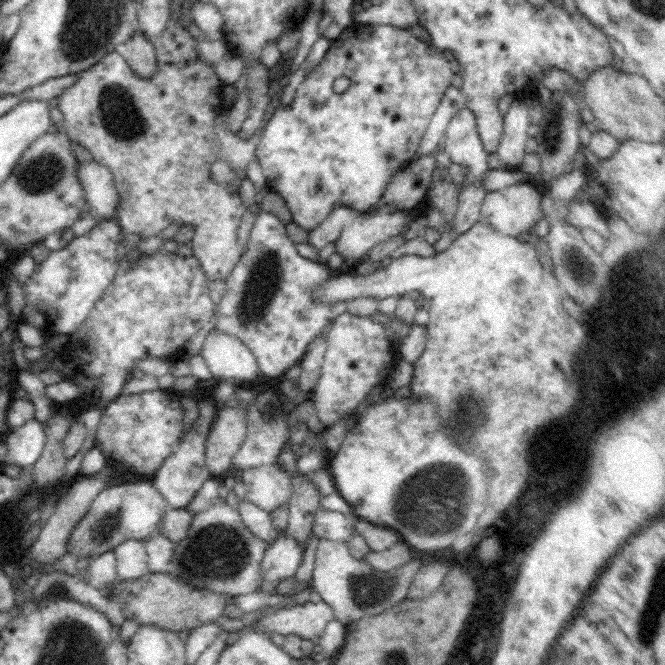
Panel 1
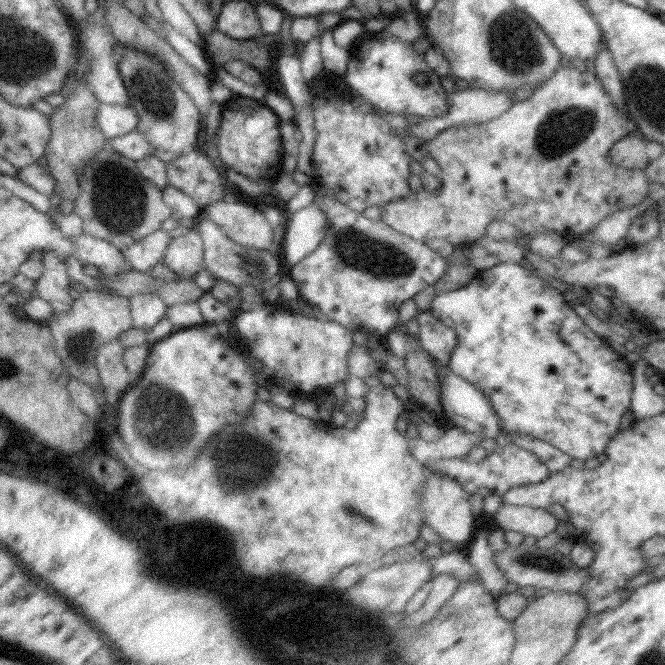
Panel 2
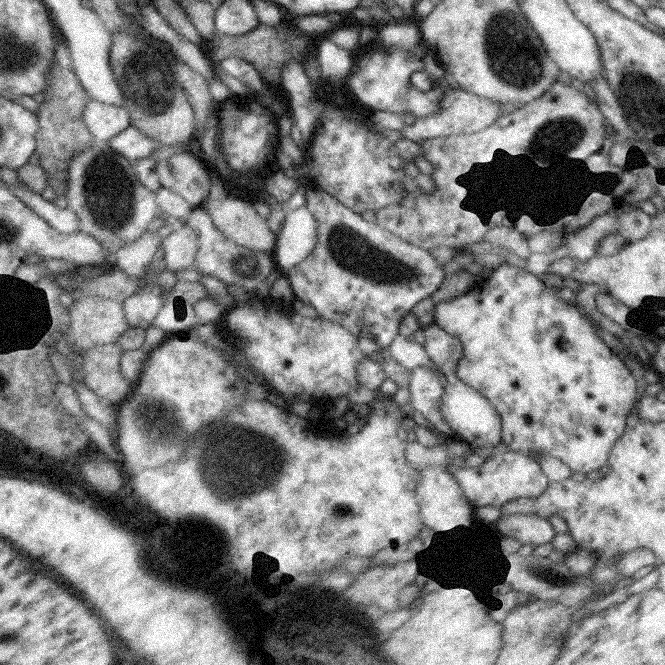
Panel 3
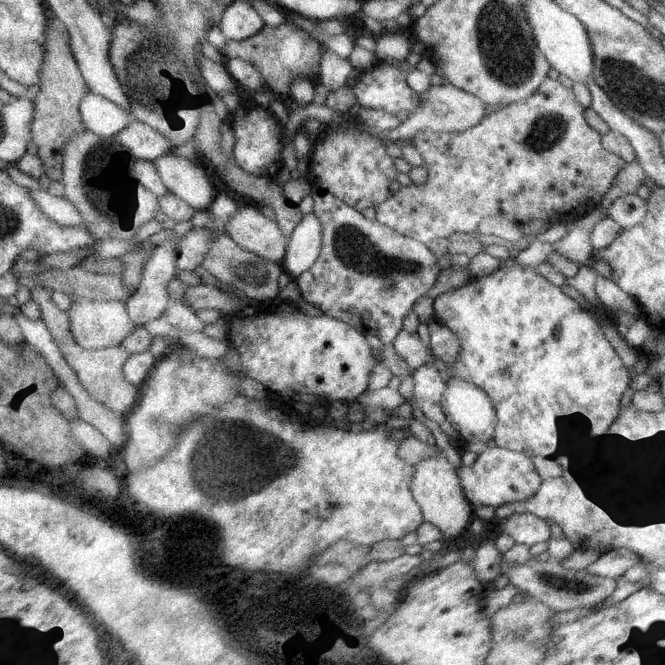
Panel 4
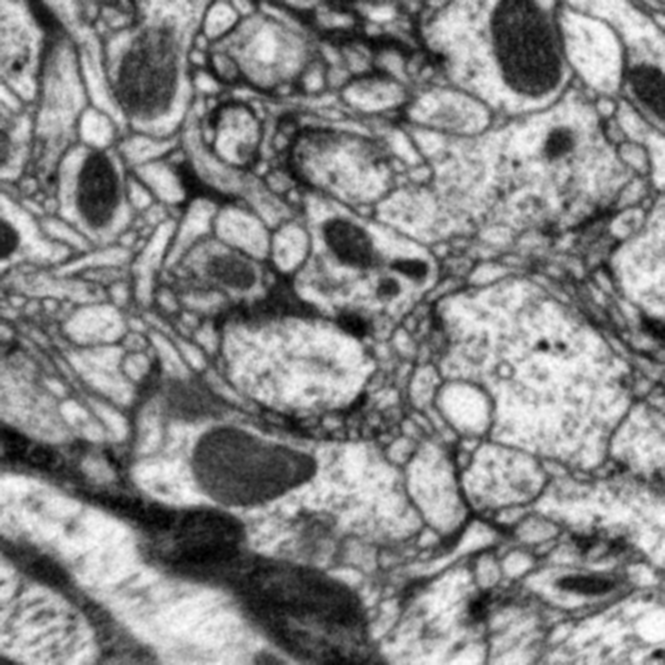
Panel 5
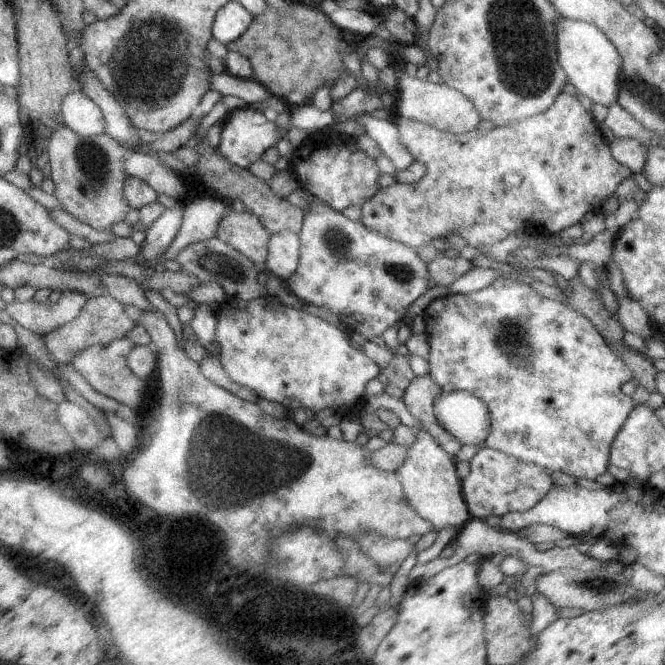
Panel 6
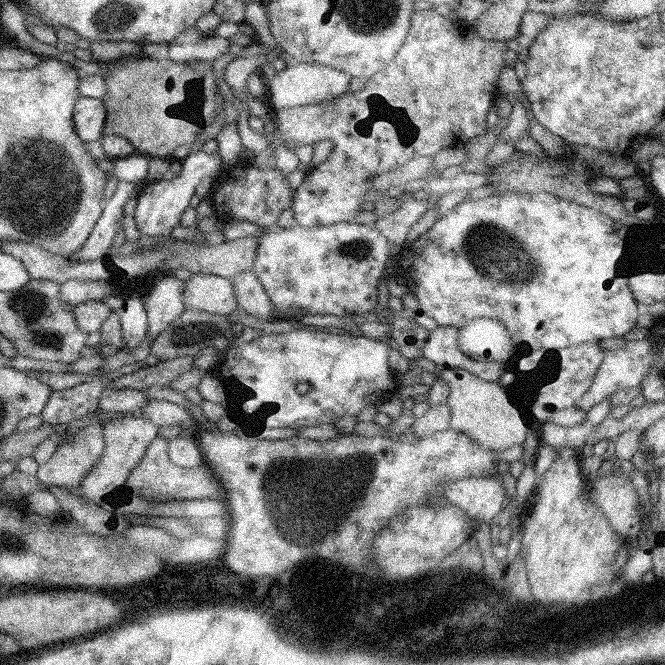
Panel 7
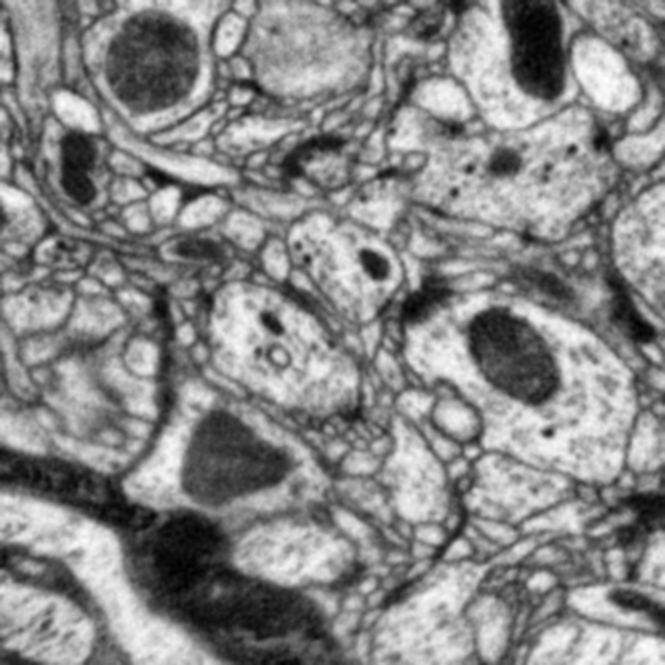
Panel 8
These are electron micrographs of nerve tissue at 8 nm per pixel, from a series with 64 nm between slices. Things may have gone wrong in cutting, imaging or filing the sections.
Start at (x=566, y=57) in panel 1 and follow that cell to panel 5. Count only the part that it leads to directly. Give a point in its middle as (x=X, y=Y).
(x=635, y=509)

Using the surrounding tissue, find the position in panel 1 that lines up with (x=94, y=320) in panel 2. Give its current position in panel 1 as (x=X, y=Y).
(x=342, y=578)

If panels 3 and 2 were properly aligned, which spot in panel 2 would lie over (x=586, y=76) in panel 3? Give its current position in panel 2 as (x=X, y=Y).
(x=594, y=65)

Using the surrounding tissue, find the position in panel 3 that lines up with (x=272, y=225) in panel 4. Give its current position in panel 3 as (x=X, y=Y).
(x=258, y=219)

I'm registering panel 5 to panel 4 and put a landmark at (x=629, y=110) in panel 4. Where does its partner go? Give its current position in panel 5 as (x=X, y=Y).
(x=651, y=119)

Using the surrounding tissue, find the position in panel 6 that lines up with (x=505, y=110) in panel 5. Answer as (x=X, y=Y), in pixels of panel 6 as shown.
(x=498, y=110)

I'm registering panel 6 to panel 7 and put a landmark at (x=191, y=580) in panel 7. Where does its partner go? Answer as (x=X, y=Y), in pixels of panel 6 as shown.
(x=85, y=475)

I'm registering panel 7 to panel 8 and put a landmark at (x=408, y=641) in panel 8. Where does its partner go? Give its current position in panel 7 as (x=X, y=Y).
(x=550, y=559)

